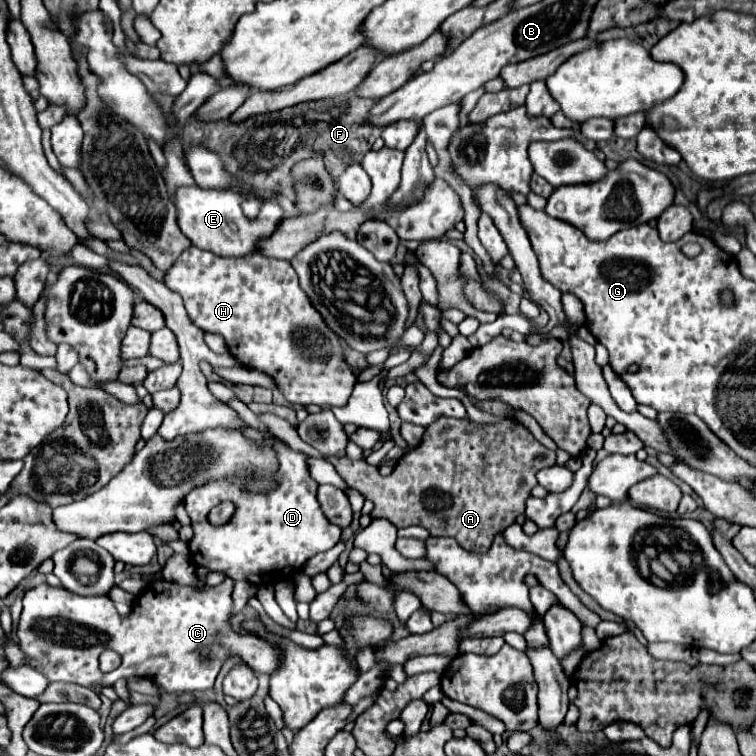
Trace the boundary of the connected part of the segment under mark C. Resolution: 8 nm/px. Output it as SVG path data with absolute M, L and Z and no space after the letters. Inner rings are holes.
M231 578L223 580L223 582L221 582L219 586L215 586L215 588L205 586L205 590L193 590L193 588L189 588L189 586L179 586L179 584L175 584L175 582L155 580L155 582L151 582L151 586L142 592L139 598L135 600L135 604L133 604L133 614L127 616L127 618L121 618L113 602L107 596L90 596L90 598L87 596L77 596L77 594L71 594L71 592L67 592L67 590L53 588L53 586L49 586L49 584L41 584L41 586L29 590L29 592L25 592L25 596L23 596L23 612L21 612L21 620L19 620L19 628L17 628L17 636L19 636L19 642L21 642L19 646L21 646L21 650L27 654L29 666L41 670L51 682L55 682L55 680L75 682L75 684L79 684L79 686L89 686L89 684L93 684L93 682L105 682L107 686L113 686L113 684L115 684L117 680L121 680L121 678L139 676L139 678L149 678L149 680L153 680L153 682L161 688L161 696L163 696L163 694L181 694L181 692L197 692L197 690L209 690L209 688L213 688L215 678L217 678L217 674L219 674L223 662L227 662L227 660L233 658L233 656L241 658L247 666L251 666L251 668L253 668L255 672L259 672L259 674L273 674L273 672L279 668L279 664L281 664L281 652L279 652L273 644L269 644L269 642L265 642L265 640L261 640L261 638L243 636L243 634L237 634L237 632L231 628L231 624L229 624L229 616L231 616L231 610L233 610L233 598L231 598L231 594L233 594L233 580L231 580ZM107 648L115 650L115 652L123 658L123 664L121 664L115 672L111 672L111 674L103 674L103 672L99 670L99 656L101 656L101 652L107 650Z

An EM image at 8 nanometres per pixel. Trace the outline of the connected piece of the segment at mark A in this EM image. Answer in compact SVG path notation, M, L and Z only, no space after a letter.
M439 418L425 430L421 444L413 452L405 454L389 476L381 476L379 468L369 466L365 460L349 460L347 456L327 460L335 466L337 474L345 480L347 486L359 490L367 500L375 504L371 518L387 518L397 528L419 524L427 528L431 536L455 538L461 548L483 554L491 548L495 534L503 532L515 522L519 514L525 512L529 492L537 486L535 474L541 468L555 466L555 452L537 442L533 434L513 418L505 418L499 424Z

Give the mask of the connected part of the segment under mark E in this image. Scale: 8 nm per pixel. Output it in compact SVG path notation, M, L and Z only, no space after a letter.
M199 186L175 190L177 222L181 232L191 240L191 244L209 250L219 256L245 256L253 254L257 240L269 236L283 218L283 210L275 200L265 200L261 212L255 220L245 218L241 210L243 198L231 190L203 190Z

